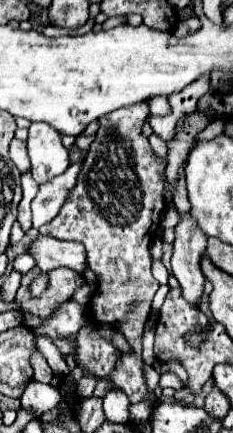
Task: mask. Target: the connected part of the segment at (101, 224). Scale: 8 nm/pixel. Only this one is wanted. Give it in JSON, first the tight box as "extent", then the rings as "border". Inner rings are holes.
{"extent":[39,101,165,403],"border":[[[141,101],[99,119],[99,131],[83,157],[85,163],[79,171],[77,185],[69,191],[59,215],[39,229],[43,235],[73,239],[85,245],[87,261],[99,277],[99,287],[89,303],[93,319],[99,325],[119,329],[133,347],[133,355],[121,355],[111,373],[113,387],[125,391],[131,403],[147,397],[141,373],[141,331],[159,287],[151,275],[149,243],[165,211],[165,159],[153,153],[147,137],[141,133],[147,117],[149,103]],[[131,303],[135,307],[129,307]]]}

